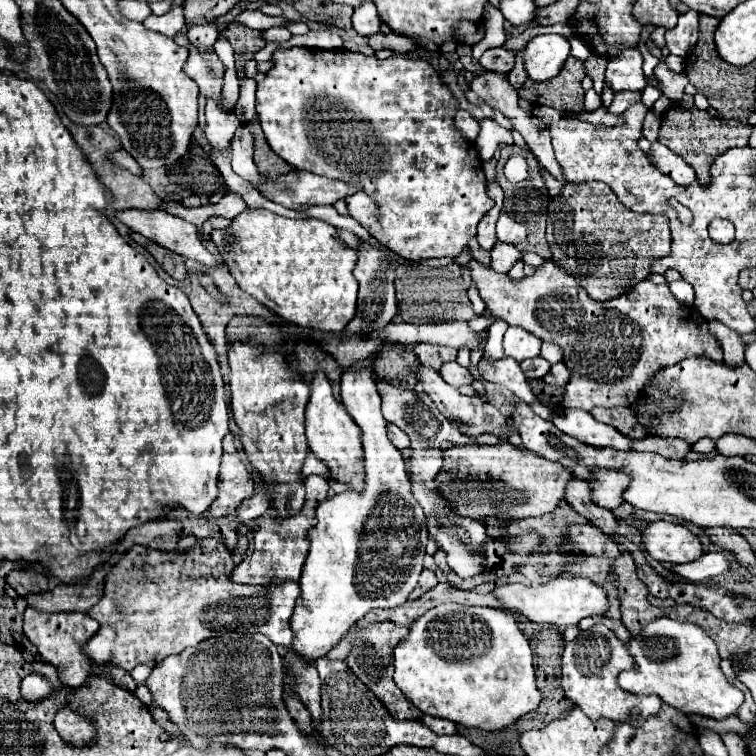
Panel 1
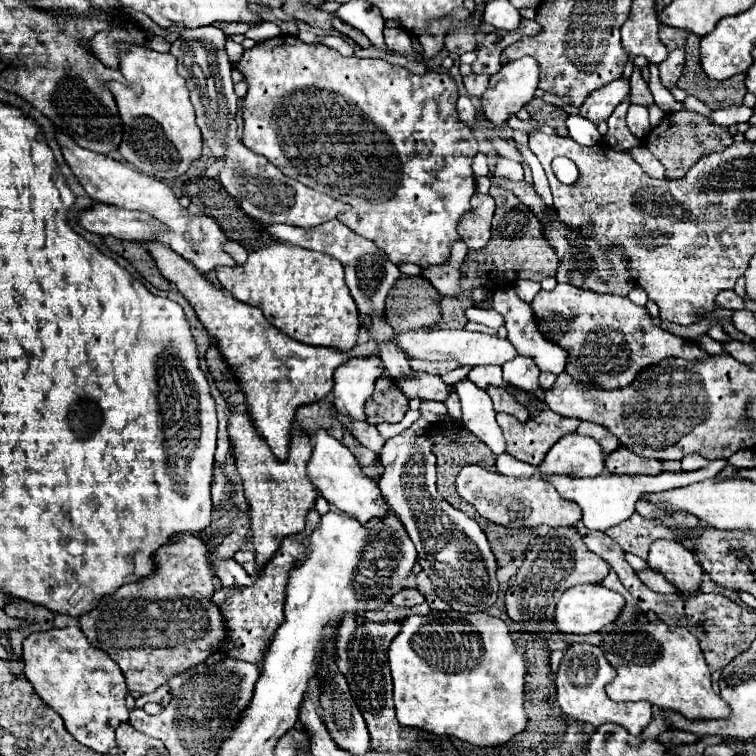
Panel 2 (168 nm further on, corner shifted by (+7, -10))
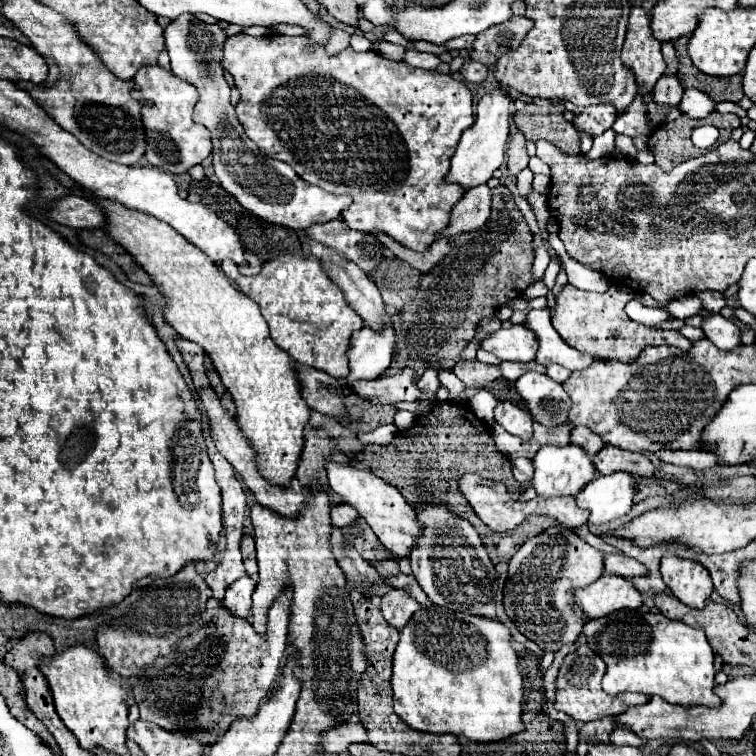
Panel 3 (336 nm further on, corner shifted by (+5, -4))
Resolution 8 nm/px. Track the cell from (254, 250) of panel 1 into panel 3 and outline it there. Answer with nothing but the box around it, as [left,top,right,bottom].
[221,254,363,378]

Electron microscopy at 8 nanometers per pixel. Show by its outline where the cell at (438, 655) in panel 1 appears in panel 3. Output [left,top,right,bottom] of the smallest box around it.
[391,606,523,742]

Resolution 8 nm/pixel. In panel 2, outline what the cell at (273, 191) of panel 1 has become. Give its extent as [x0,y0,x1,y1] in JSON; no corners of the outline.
[169,26,349,228]

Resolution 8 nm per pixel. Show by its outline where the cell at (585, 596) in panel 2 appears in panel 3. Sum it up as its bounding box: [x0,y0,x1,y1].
[575,574,641,618]

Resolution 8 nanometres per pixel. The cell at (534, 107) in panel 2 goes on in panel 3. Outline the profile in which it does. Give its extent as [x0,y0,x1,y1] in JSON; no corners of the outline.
[513,103,579,154]

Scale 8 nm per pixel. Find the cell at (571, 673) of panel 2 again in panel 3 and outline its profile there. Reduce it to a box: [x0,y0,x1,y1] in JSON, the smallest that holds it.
[555,644,649,722]

